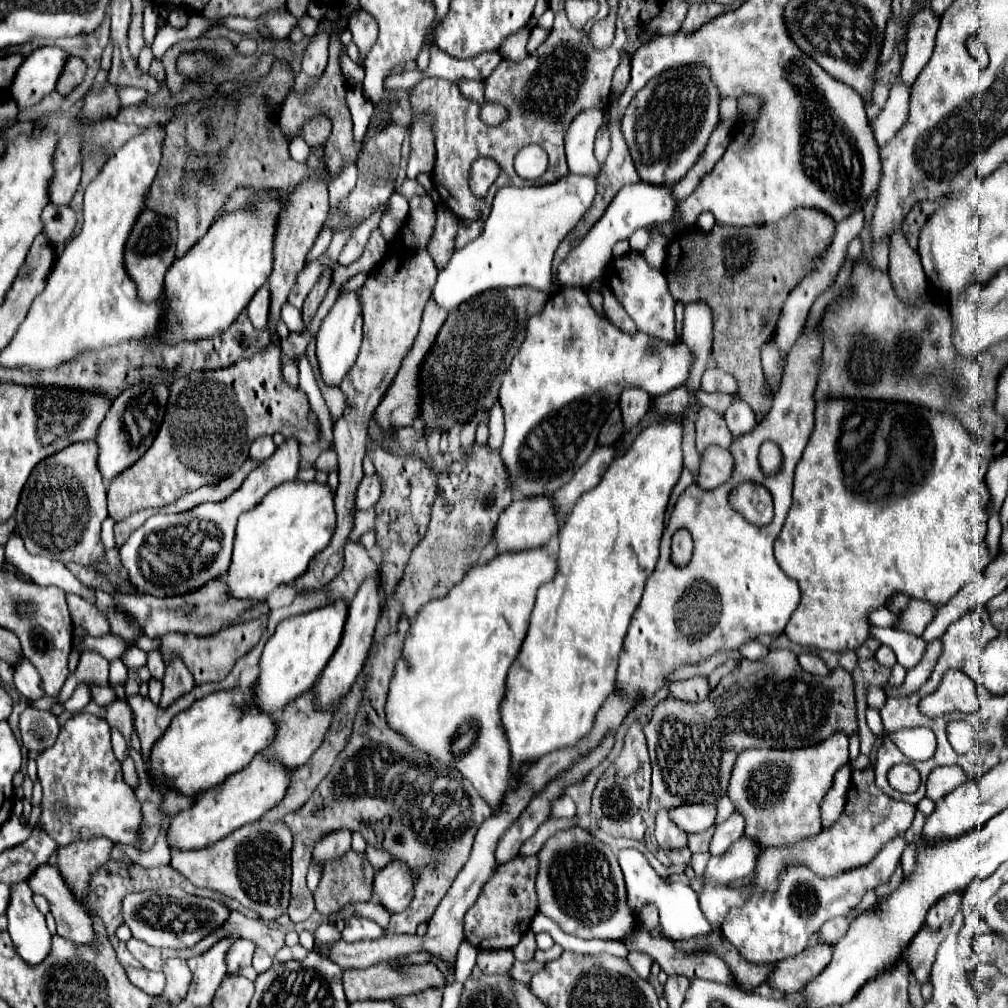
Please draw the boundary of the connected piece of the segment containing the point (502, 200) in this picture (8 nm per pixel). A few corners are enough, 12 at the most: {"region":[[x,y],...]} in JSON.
{"region":[[596,180],[500,188],[482,234],[438,272],[452,310],[484,290],[550,294],[554,252]]}

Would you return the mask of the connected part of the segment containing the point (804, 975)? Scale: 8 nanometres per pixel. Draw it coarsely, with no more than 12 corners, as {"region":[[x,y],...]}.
{"region":[[814,942],[774,962],[766,982],[800,990],[828,966],[834,946]]}

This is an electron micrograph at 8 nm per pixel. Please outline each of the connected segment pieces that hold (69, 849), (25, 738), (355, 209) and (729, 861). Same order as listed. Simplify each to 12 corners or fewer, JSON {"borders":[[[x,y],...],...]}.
{"borders":[[[108,838],[58,848],[56,866],[84,906],[88,878],[110,858]],[[28,704],[20,714],[22,744],[50,748],[60,724],[50,710]],[[406,126],[364,142],[343,212],[365,221],[394,192]],[[740,838],[724,854],[710,856],[706,884],[746,878],[762,848]]]}

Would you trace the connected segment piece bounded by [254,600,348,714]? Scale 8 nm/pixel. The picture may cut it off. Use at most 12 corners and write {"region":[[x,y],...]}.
{"region":[[338,600],[286,618],[258,664],[274,714],[314,686],[342,638]]}

